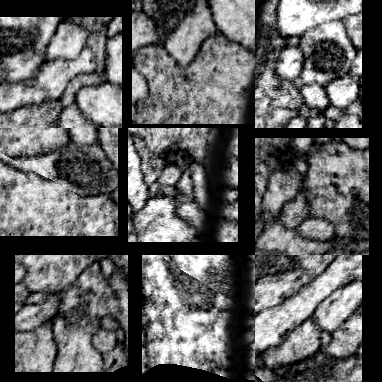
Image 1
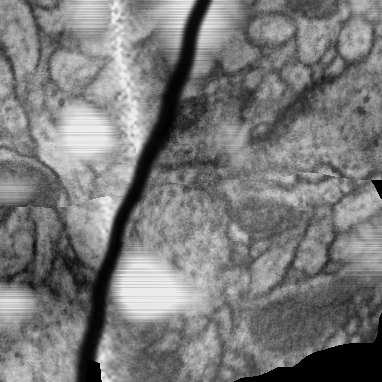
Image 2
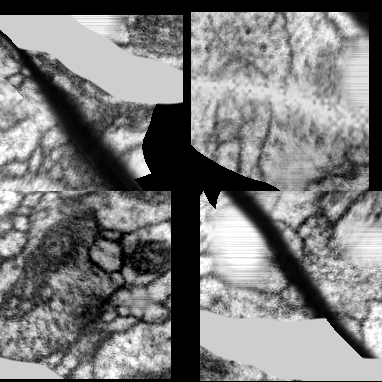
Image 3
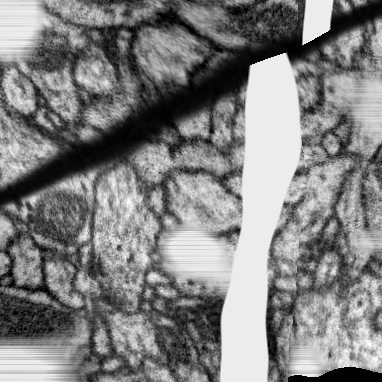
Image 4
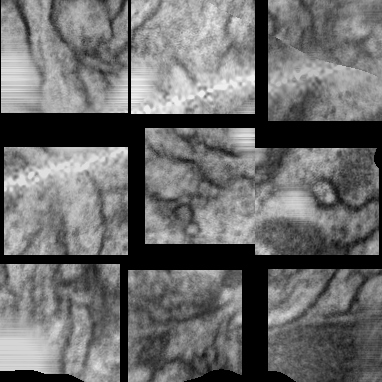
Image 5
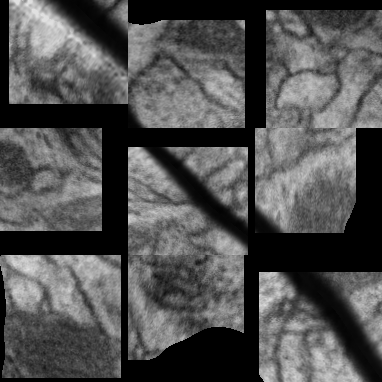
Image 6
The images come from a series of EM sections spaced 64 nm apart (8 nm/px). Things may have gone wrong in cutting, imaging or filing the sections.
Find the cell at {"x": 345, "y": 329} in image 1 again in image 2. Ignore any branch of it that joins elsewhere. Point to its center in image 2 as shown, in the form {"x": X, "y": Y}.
{"x": 346, "y": 247}

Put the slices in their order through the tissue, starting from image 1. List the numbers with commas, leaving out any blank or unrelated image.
1, 3, 6, 5, 4, 2

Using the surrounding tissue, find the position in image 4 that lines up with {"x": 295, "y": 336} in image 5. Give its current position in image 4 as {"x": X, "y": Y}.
{"x": 46, "y": 314}

